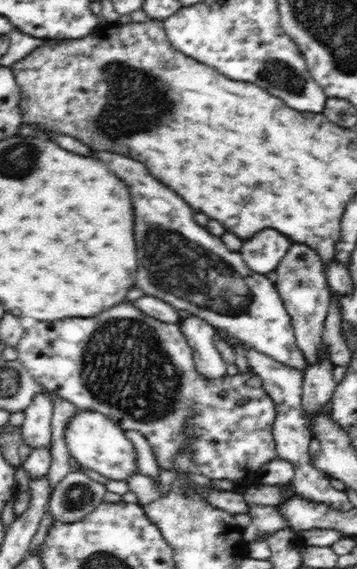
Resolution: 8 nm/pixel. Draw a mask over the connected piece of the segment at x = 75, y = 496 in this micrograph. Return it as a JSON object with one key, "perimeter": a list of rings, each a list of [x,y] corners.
{"perimeter":[[[71,470],[54,486],[47,512],[54,517],[54,521],[79,521],[102,504],[106,492],[106,485],[90,479],[82,471]]]}

